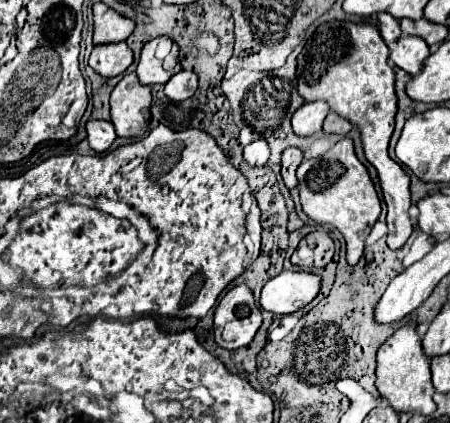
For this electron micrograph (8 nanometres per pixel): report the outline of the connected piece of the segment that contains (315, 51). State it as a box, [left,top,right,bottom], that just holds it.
[297,20,413,248]

